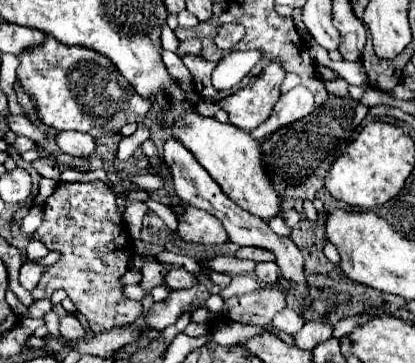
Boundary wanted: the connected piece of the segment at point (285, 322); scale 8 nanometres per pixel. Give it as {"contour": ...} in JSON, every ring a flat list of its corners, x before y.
{"contour":[[282,309,274,319,272,319,272,323,278,327,278,329,282,329,282,331,286,331,286,333,296,333,296,329,302,329,302,325,304,325,304,319,302,319,302,315,300,313,296,313,294,309]]}

